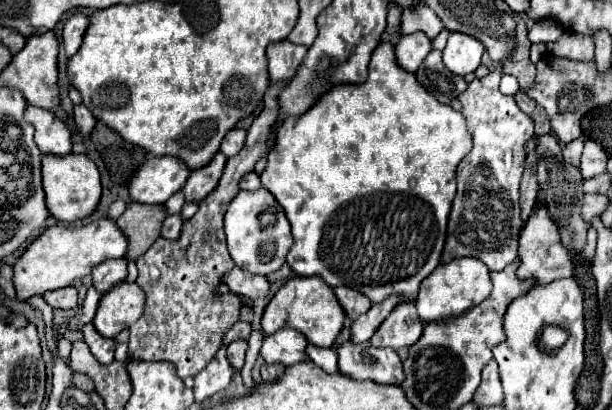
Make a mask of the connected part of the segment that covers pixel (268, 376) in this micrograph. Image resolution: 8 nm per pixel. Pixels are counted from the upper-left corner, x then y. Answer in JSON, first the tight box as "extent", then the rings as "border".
{"extent":[261,364,283,382],"border":[[[267,364],[267,366],[263,366],[263,368],[261,368],[263,382],[277,380],[281,374],[283,374],[283,366],[281,366],[281,364]]]}

